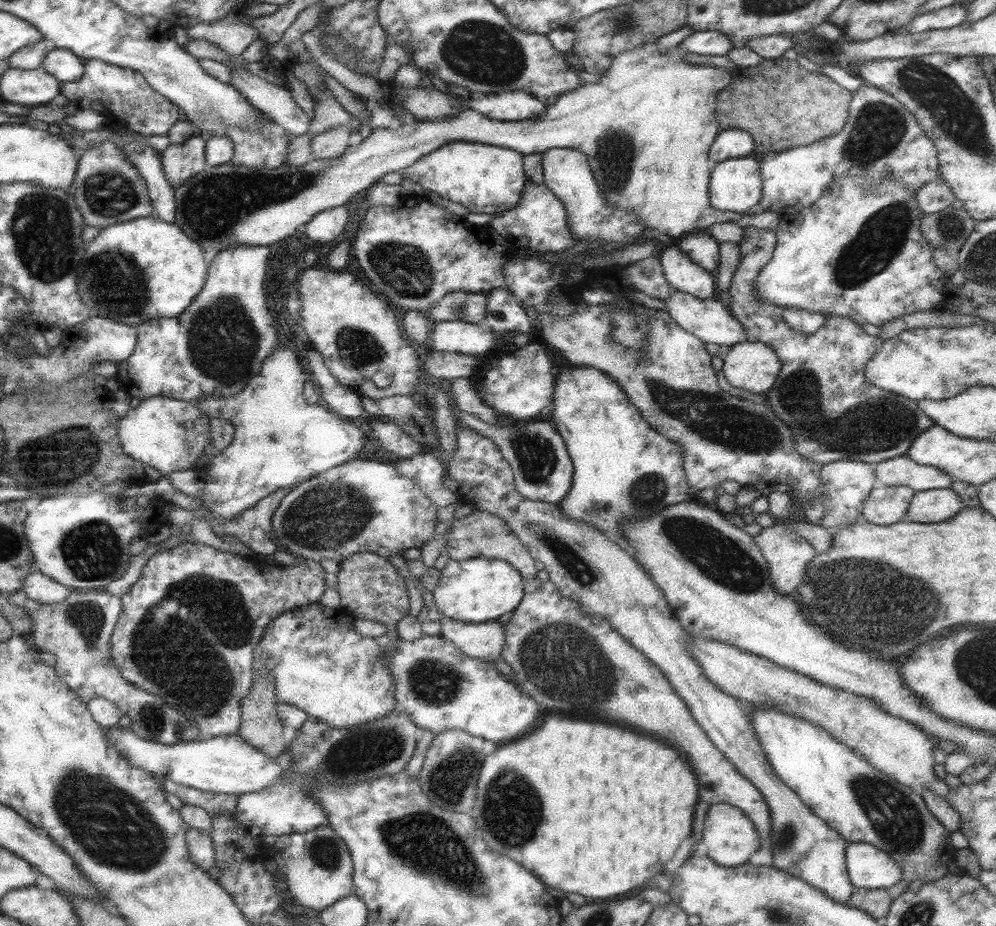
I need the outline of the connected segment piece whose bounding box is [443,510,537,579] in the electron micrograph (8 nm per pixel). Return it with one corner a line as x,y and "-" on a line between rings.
474,511
471,515
452,521
450,528
443,538
447,555
452,560
468,560
488,558
504,560
511,564
524,579
534,579
537,576
536,560
524,544
512,533
506,521
484,511

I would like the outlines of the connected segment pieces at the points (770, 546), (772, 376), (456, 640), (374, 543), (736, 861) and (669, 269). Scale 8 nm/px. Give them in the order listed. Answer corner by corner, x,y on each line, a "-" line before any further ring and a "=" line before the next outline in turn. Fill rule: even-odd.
779,521
770,527
764,527
759,534
752,538
768,563
774,589
782,595
793,595
802,582
808,563
812,560
814,554
812,546
796,531
782,525
782,522
=
742,340
724,351
723,374
734,387
747,392
767,392
773,387
782,363
767,344
=
443,617
440,634
452,641
466,656
493,662
504,648
506,630
500,622
463,623
=
354,460
340,464
328,472
301,482
280,501
272,515
271,525
275,541
301,560
310,559
322,563
322,559
340,564
348,555
369,552
382,558
400,555
409,548
422,548
433,540
436,528
436,508
432,500
420,491
416,479
402,477
392,462
=
730,804
710,806
704,822
702,844
708,848
706,854
723,867
736,867
748,862
754,852
760,848
760,835
756,825
742,810
=
672,244
660,254
659,262
664,279
677,292
699,300
712,299
715,274
697,266
680,247

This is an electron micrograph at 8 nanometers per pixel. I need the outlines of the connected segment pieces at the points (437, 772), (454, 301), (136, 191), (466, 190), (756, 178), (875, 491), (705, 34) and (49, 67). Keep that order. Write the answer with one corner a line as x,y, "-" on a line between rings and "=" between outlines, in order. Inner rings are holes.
444,730
436,735
417,780
428,799
443,810
472,814
477,798
476,784
483,761
494,750
492,742
469,736
462,730
=
452,292
434,304
426,314
431,324
451,321
476,324
486,319
487,296
484,293
=
110,140
94,143
78,155
78,168
72,184
72,197
84,217
84,226
104,228
111,224
147,217
153,206
146,184
124,152
=
452,141
400,172
404,180
420,184
426,194
434,192
440,198
466,206
469,212
489,214
490,218
494,218
514,208
520,201
528,183
523,158
523,154
509,148
476,141
=
736,157
713,164
710,175
710,205
719,211
746,213
762,198
759,159
=
876,485
864,499
861,515
880,526
905,520
914,493
908,487
=
694,31
680,42
685,53
694,56
722,56
727,55
734,47
730,37
718,31
=
54,48
42,61
41,67
55,76
60,83
74,82
82,78
85,61
64,48

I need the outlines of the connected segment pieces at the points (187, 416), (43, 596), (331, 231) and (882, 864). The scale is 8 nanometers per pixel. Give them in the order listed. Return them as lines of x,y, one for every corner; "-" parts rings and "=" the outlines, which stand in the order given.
154,396
142,400
119,419
117,435
128,456
165,475
193,467
210,445
210,418
194,403
=
38,570
30,572
22,584
24,595
40,604
60,604
70,596
71,591
70,587
57,583
=
343,205
323,210
305,224
306,236
320,244
330,242
344,230
348,220
349,213
=
849,843
845,853
845,870
854,889
885,890
902,880
898,861
876,845

